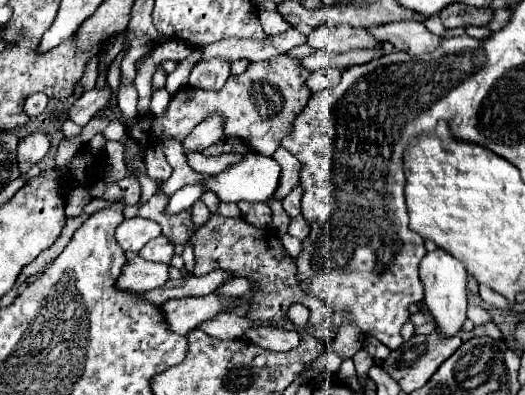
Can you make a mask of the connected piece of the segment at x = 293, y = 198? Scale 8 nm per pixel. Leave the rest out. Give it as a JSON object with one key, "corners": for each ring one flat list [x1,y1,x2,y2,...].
{"corners":[[296,186,296,188,282,200,282,206,284,206,284,210,286,210,288,216,300,214,300,200,302,200,302,186]]}

